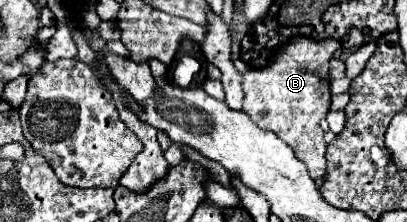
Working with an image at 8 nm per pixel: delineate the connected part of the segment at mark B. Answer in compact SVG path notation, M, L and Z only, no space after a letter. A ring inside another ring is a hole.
M295 36L273 52L273 60L267 66L249 68L243 74L243 110L259 128L277 132L277 136L297 152L297 158L307 164L313 178L323 178L327 170L327 144L319 122L327 116L331 104L329 60L337 48L341 48L341 44L335 38L313 40L311 36Z

